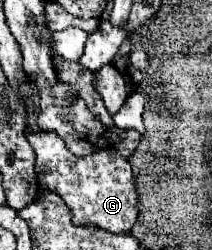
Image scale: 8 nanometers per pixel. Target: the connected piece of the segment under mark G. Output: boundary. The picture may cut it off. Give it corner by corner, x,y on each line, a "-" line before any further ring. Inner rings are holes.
26,128
24,134
36,152
36,176
40,188
56,192
66,202
74,226
92,226
112,234
126,234
132,230
138,218
138,198
126,158
114,148
94,150
94,154
78,158
66,150
66,144
54,132

